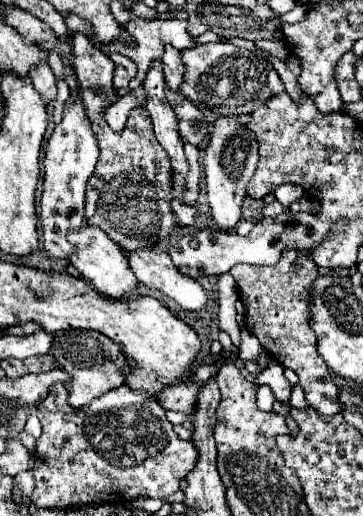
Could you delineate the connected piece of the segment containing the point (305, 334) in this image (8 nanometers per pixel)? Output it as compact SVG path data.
M289 250L289 252L281 254L281 260L275 266L239 264L239 266L231 268L231 276L235 278L237 288L239 288L239 298L243 300L243 304L247 308L247 312L245 312L245 326L247 326L247 330L251 330L259 338L261 346L267 350L267 354L273 360L277 360L285 368L291 368L299 376L299 386L305 392L305 398L307 398L311 408L317 408L325 416L339 414L341 408L335 402L339 390L337 390L337 386L335 386L335 382L331 378L331 372L329 372L327 364L317 354L315 332L309 326L309 290L313 286L313 280L319 276L317 264L307 254L297 252L297 250Z

